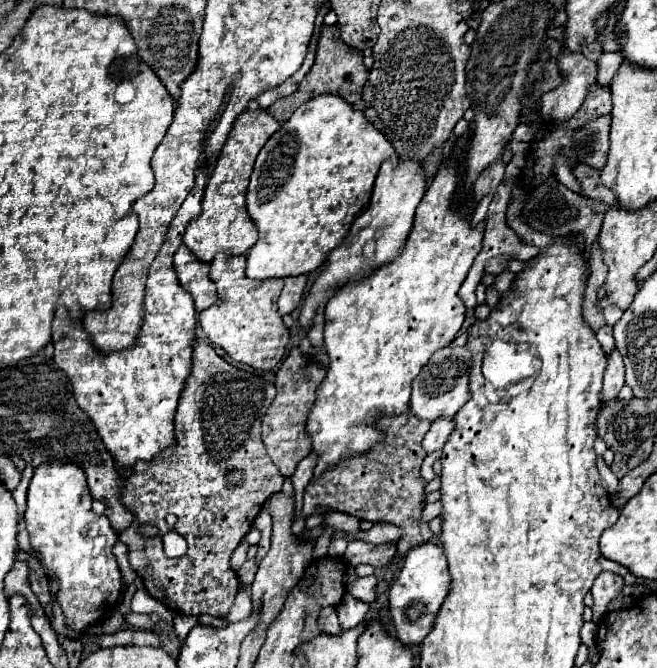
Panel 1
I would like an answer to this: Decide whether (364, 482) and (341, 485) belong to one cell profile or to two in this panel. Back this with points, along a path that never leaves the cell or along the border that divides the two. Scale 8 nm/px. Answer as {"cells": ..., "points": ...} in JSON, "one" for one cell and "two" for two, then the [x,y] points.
{"cells":"one","points":[[342,490]]}

